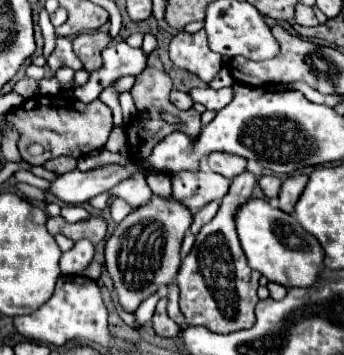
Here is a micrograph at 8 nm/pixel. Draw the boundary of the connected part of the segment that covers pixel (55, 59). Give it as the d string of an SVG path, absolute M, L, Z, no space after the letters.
M57 35L55 37L55 49L53 53L47 57L47 67L51 73L55 73L61 67L71 67L71 69L81 69L81 61L75 57L73 49L71 49L71 41L67 37Z

